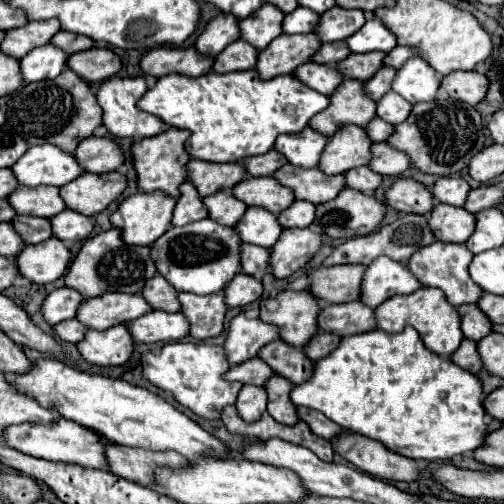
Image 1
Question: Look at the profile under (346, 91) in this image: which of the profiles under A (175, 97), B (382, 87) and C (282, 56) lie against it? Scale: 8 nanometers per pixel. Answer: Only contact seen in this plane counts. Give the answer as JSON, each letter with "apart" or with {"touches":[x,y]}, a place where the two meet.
{"A":{"touches":[320,111]},"B":{"touches":[368,95]},"C":"apart"}

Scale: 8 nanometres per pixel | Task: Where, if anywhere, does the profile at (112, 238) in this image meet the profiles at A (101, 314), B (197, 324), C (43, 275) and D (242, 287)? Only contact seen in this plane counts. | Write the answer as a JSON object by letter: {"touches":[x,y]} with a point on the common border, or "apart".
{"A":{"touches":[114,291]},"B":"apart","C":{"touches":[68,267]},"D":"apart"}

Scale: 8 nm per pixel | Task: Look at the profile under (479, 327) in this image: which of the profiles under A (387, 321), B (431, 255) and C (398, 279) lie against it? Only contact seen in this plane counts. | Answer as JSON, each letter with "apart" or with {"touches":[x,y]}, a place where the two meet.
{"A":{"touches":[460,322]},"B":{"touches":[466,303]},"C":"apart"}

